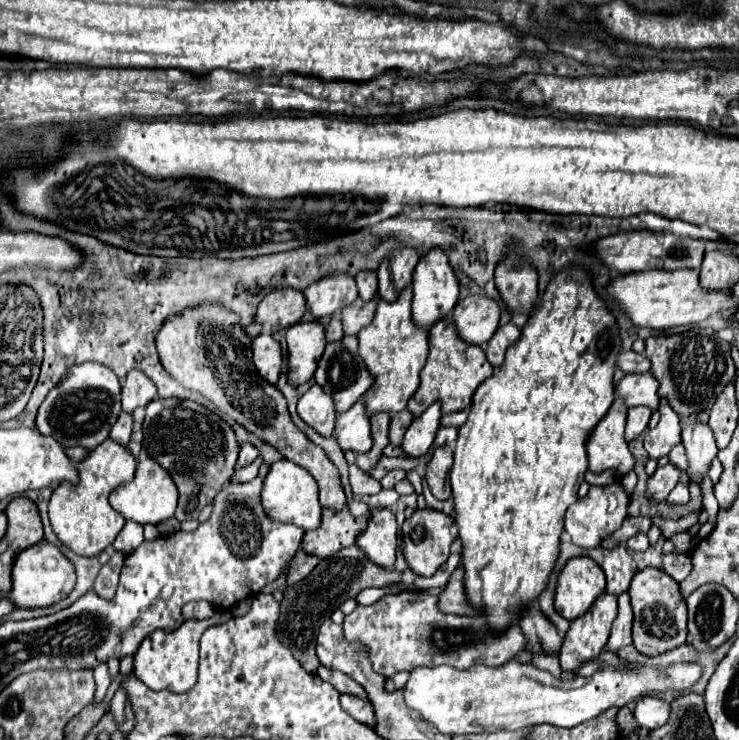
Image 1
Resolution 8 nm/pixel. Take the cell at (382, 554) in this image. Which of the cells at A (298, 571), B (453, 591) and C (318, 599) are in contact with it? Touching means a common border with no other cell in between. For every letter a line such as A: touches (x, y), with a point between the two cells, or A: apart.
A: apart
B: apart
C: touches (379, 565)

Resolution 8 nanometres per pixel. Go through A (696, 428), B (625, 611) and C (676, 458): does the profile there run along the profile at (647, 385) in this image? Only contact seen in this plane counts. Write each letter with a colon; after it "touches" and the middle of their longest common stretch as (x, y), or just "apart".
A: apart
B: apart
C: apart

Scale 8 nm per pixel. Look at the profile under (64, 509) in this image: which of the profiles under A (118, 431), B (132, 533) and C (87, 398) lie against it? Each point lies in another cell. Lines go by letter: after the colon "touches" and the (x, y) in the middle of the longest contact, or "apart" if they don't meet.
A: touches (118, 442)
B: touches (117, 535)
C: touches (98, 444)

